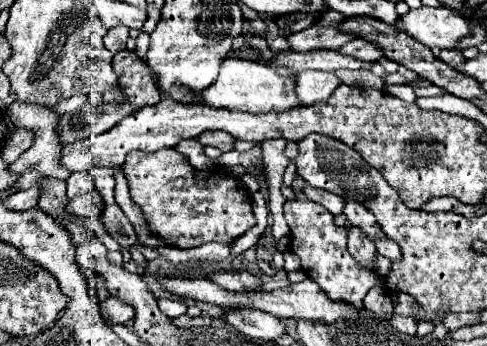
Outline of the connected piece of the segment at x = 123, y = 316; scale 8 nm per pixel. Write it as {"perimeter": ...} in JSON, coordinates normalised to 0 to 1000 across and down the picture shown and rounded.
{"perimeter":[[[242,858],[218,864],[205,882],[205,905],[214,922],[226,922],[230,934],[255,934],[259,939],[267,922],[275,922],[275,893],[263,876],[246,870]]]}

